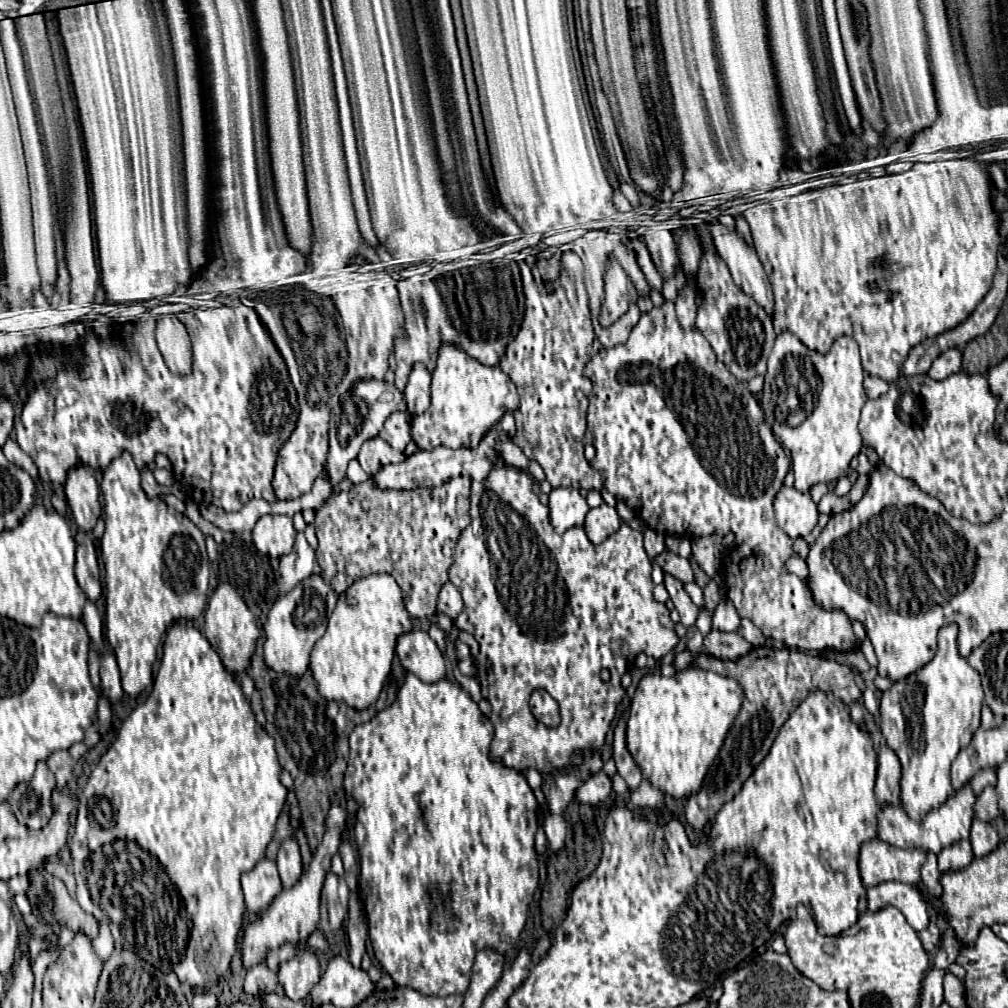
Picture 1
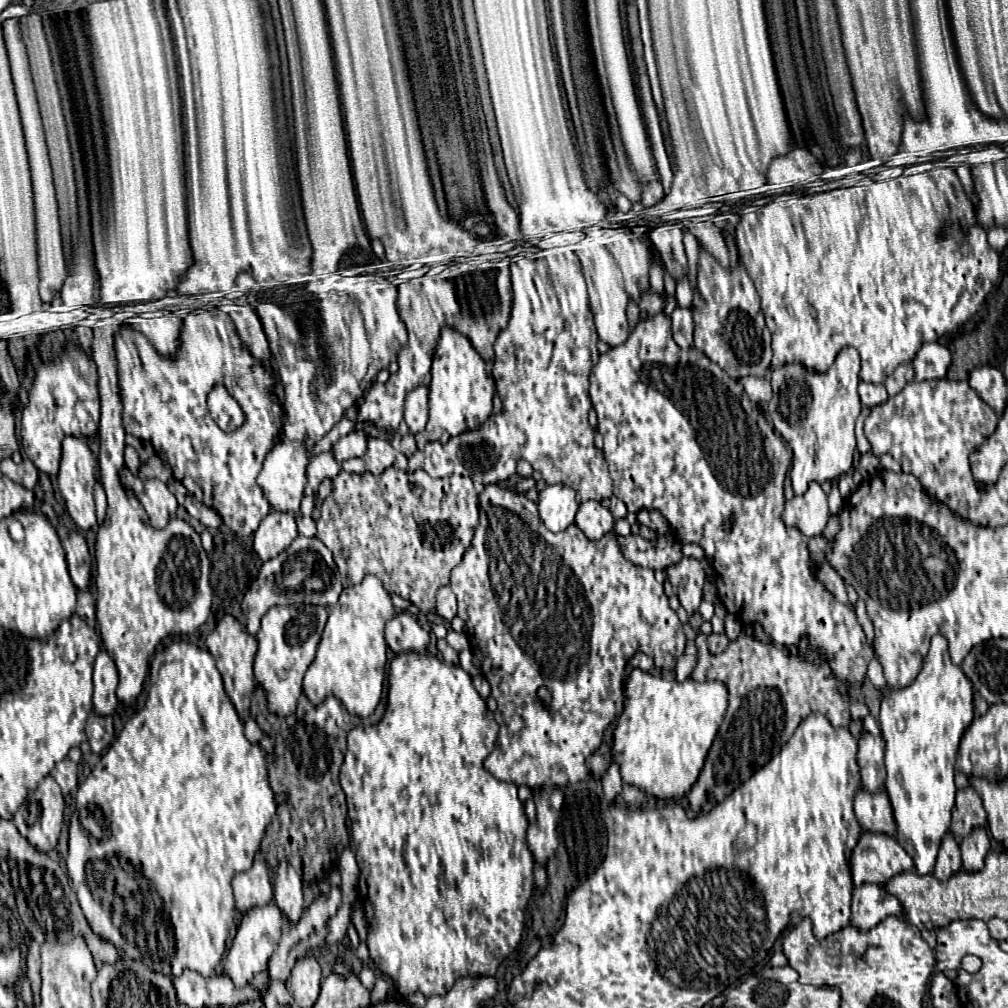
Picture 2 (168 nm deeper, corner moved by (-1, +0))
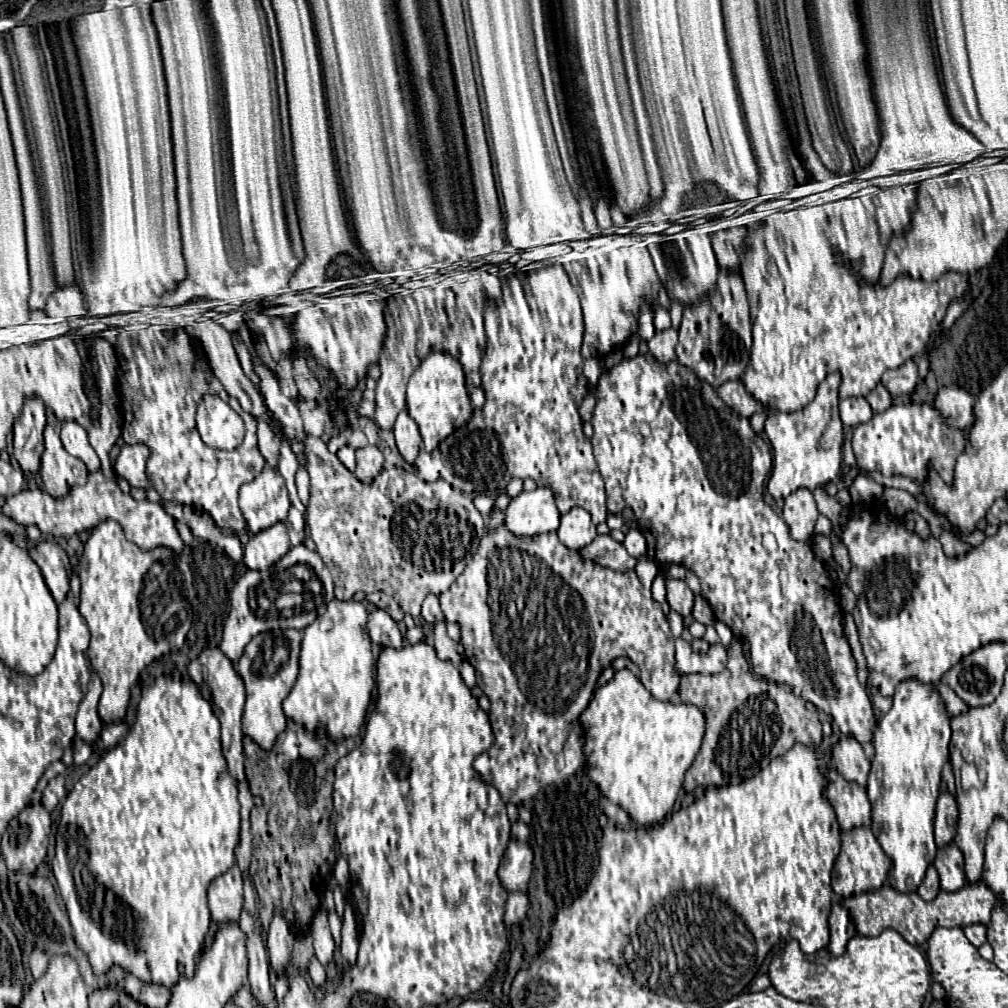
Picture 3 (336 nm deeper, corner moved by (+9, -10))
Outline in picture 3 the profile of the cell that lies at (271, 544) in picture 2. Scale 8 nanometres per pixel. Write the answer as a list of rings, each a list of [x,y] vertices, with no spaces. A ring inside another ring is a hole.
[[[274,524],[254,536],[250,536],[248,544],[244,546],[244,564],[250,570],[266,570],[274,562],[278,562],[290,550],[290,536],[286,526]]]

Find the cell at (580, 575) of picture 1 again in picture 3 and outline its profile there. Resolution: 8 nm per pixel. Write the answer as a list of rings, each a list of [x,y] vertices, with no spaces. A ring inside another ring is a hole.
[[[500,526],[496,532],[484,536],[472,562],[454,580],[446,594],[440,594],[440,604],[446,620],[460,624],[466,658],[476,670],[478,686],[484,690],[492,704],[490,722],[496,740],[490,750],[478,756],[474,768],[484,778],[484,782],[492,784],[500,792],[504,802],[522,804],[524,800],[536,796],[540,788],[570,778],[578,766],[582,766],[584,738],[578,726],[578,718],[586,710],[596,690],[600,672],[610,666],[614,658],[628,656],[634,664],[638,664],[640,681],[652,692],[654,698],[668,700],[678,692],[680,674],[676,674],[674,668],[674,636],[668,628],[668,620],[660,604],[654,600],[650,590],[640,584],[634,570],[614,572],[594,564],[592,560],[584,560],[576,550],[566,548],[554,532],[526,538],[512,536],[508,530],[504,530],[504,526]]]

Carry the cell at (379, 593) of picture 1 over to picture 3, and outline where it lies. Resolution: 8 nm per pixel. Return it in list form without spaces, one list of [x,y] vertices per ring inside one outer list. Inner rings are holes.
[[[360,602],[328,604],[326,614],[318,616],[302,632],[300,648],[300,674],[284,700],[284,714],[296,724],[308,730],[326,730],[326,736],[334,742],[358,736],[370,704],[370,692],[374,686],[374,656],[370,648],[370,636],[364,630],[368,610]]]

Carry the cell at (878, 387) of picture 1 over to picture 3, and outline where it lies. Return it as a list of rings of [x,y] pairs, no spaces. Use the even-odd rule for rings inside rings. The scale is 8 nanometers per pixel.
[[[862,396],[860,398],[840,400],[838,410],[840,410],[842,424],[844,426],[852,426],[852,428],[858,426],[858,424],[864,424],[866,420],[872,418],[872,408],[870,408],[870,404]]]

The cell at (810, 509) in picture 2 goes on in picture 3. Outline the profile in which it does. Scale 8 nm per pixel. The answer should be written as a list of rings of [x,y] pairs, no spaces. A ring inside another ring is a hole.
[[[798,488],[784,502],[784,522],[790,528],[794,540],[808,542],[818,518],[818,508],[808,488]]]

